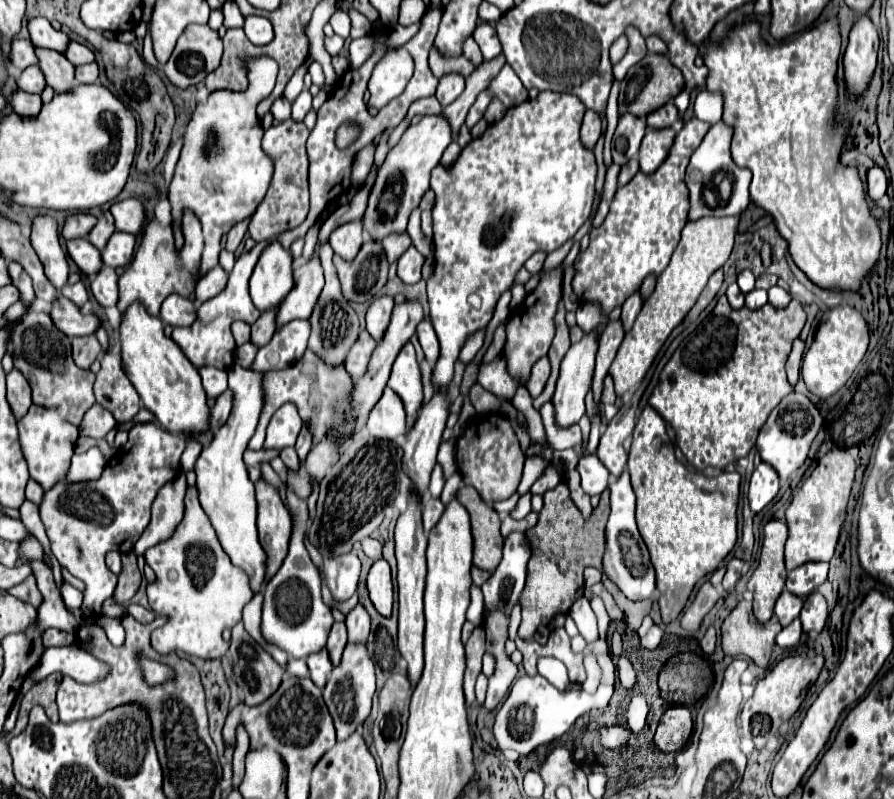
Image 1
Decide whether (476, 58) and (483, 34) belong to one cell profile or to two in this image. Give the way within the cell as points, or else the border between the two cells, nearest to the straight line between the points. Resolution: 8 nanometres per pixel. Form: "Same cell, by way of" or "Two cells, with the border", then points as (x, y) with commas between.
Two cells, with the border (471, 36), (474, 38), (474, 41), (478, 43), (478, 47), (480, 47), (480, 51), (484, 56), (484, 60)

